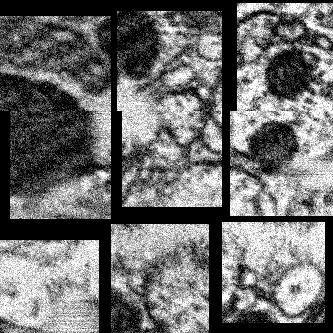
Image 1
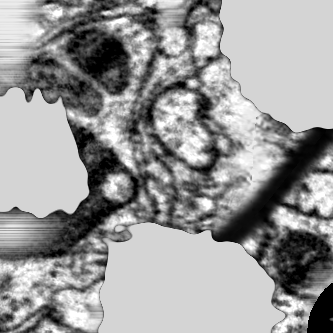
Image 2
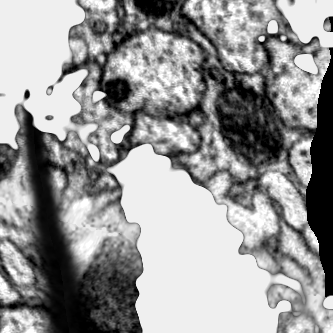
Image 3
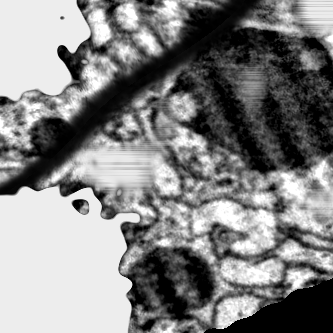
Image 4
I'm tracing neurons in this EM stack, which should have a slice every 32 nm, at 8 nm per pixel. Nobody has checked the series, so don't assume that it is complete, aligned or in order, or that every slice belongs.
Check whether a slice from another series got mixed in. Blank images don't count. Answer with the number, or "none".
none

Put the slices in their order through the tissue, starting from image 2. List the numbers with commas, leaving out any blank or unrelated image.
2, 4, 3, 1

